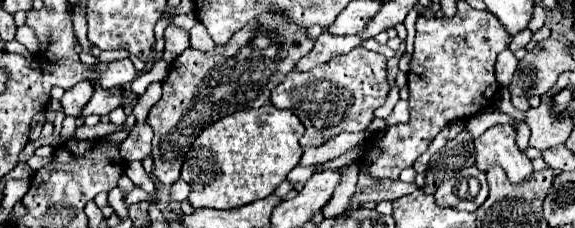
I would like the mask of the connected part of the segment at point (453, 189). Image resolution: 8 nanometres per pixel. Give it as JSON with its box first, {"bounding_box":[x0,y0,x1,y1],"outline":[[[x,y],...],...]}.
{"bounding_box":[434,166,488,212],"outline":[[[470,166],[454,174],[454,178],[440,184],[434,196],[440,206],[476,212],[488,198],[486,174],[480,172],[476,166]]]}

